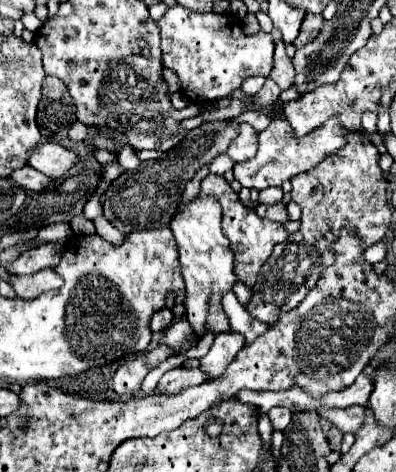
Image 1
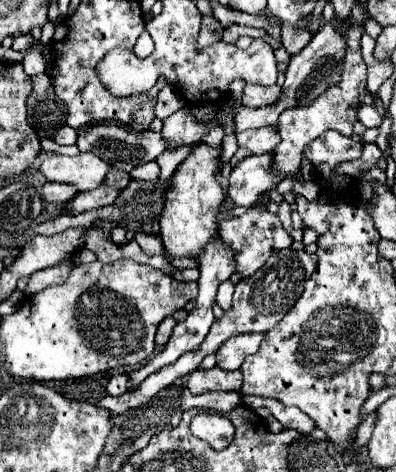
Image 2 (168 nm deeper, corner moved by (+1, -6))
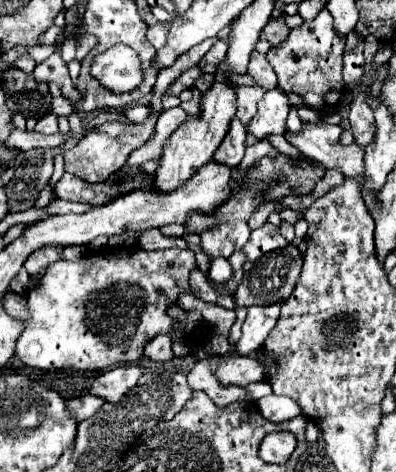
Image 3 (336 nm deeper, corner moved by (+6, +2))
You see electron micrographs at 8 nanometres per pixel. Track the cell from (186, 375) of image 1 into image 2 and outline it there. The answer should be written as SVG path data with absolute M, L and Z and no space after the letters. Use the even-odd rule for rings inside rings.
M221 368L211 370L195 370L187 376L187 390L201 394L201 392L215 392L215 390L237 390L241 386L241 372L225 372Z

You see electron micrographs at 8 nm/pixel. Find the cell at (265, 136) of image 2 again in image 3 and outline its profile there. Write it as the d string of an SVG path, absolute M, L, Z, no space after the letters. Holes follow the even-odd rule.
M280 88L268 90L258 104L258 114L250 120L248 134L254 134L260 140L268 134L284 134L288 112L290 102L286 92L282 92Z

